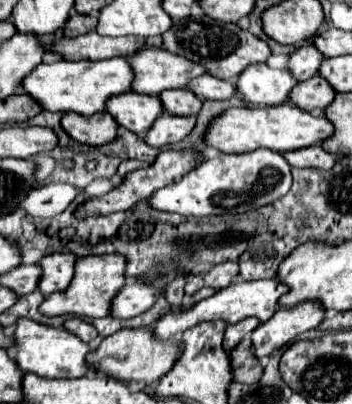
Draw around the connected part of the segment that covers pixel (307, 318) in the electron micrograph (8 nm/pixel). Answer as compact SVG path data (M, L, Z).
M305 301L295 307L281 307L267 323L259 325L259 329L253 331L253 351L259 359L271 355L273 351L293 341L297 335L309 329L317 329L323 317L325 309L319 301Z

